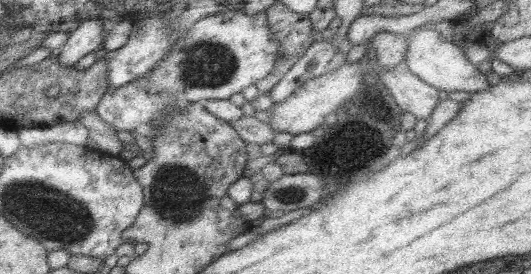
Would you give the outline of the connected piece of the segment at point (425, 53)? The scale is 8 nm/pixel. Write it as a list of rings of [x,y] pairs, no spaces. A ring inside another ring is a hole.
[[[433,25],[415,27],[400,36],[409,41],[405,58],[410,71],[439,91],[467,91],[473,93],[488,89],[492,86],[486,80],[486,75],[483,75],[477,69],[476,65],[472,65],[472,63],[466,59],[464,51],[462,51],[459,44],[459,39],[450,41],[446,40],[446,38],[442,38],[442,36],[434,30]]]

